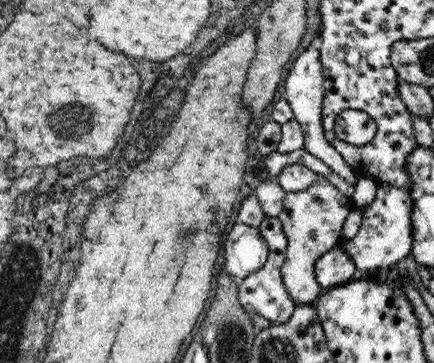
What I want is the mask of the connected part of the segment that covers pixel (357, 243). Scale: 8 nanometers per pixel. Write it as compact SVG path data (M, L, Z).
M386 183L377 184L375 200L362 212L359 233L338 244L350 255L348 259L356 263L356 270L374 271L402 265L412 250L412 208L412 197L405 189Z

